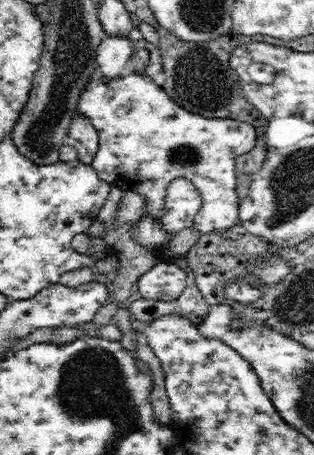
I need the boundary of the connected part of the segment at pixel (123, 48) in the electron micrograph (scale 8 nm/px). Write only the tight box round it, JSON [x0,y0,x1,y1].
[96,35,134,79]

